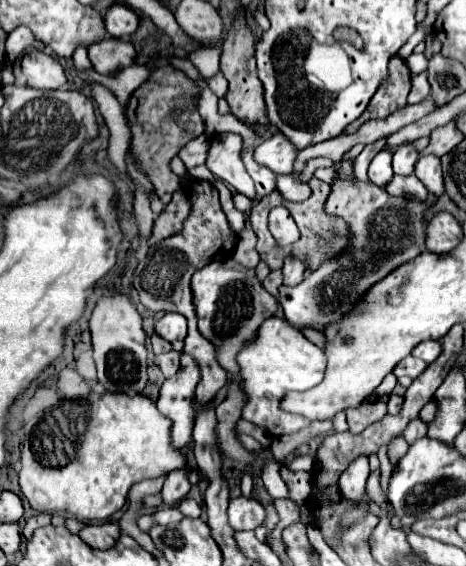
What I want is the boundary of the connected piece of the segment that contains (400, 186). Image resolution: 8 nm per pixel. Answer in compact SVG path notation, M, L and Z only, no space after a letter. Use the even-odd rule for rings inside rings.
M411 174L411 176L393 176L391 182L385 186L385 190L391 196L407 196L407 198L417 198L417 200L427 198L427 188L423 186L423 182L415 174Z

